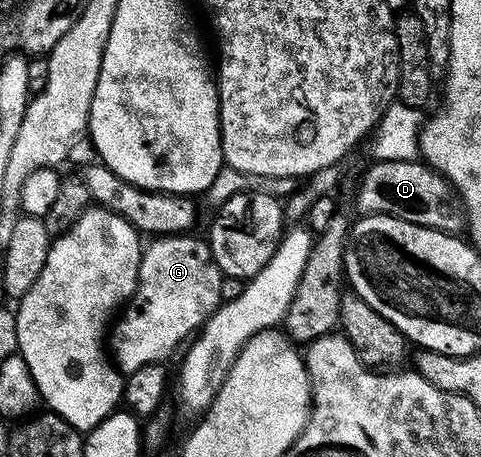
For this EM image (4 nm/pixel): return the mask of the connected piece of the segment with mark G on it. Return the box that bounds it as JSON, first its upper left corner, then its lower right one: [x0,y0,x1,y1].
[107,233,222,373]

